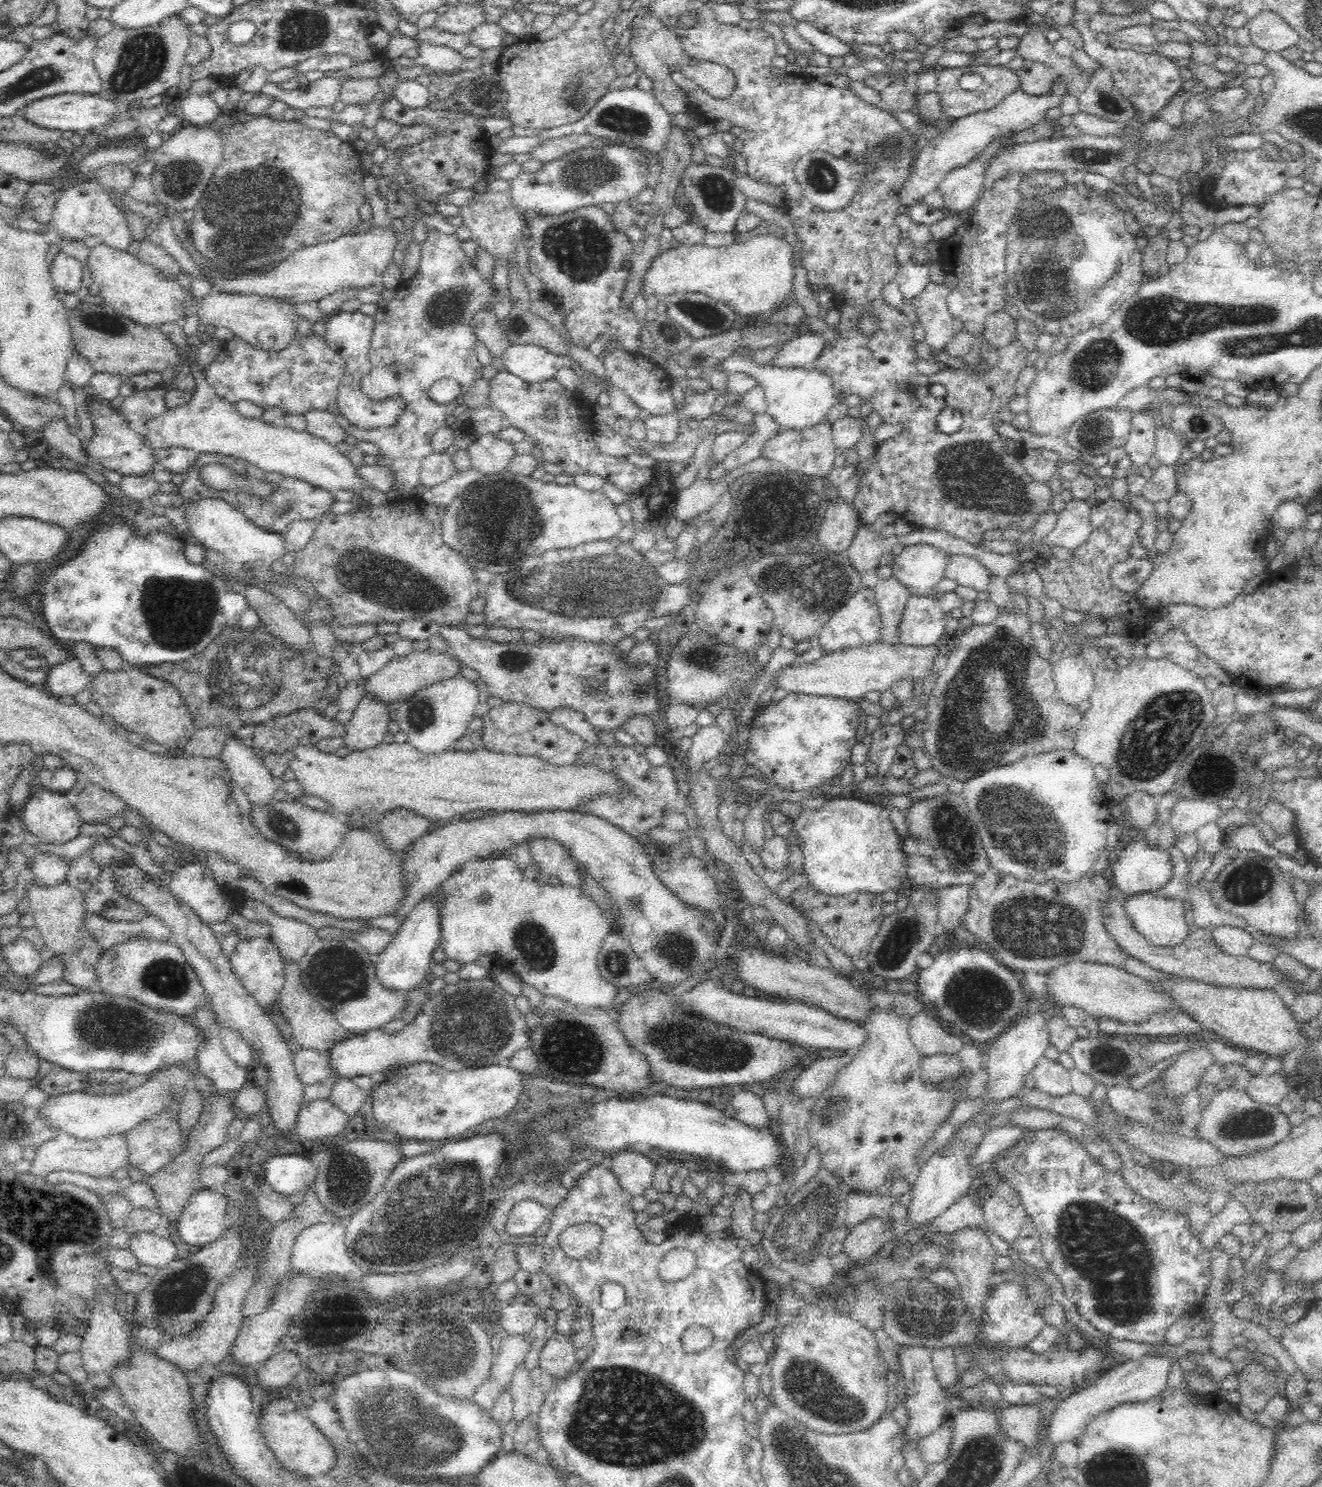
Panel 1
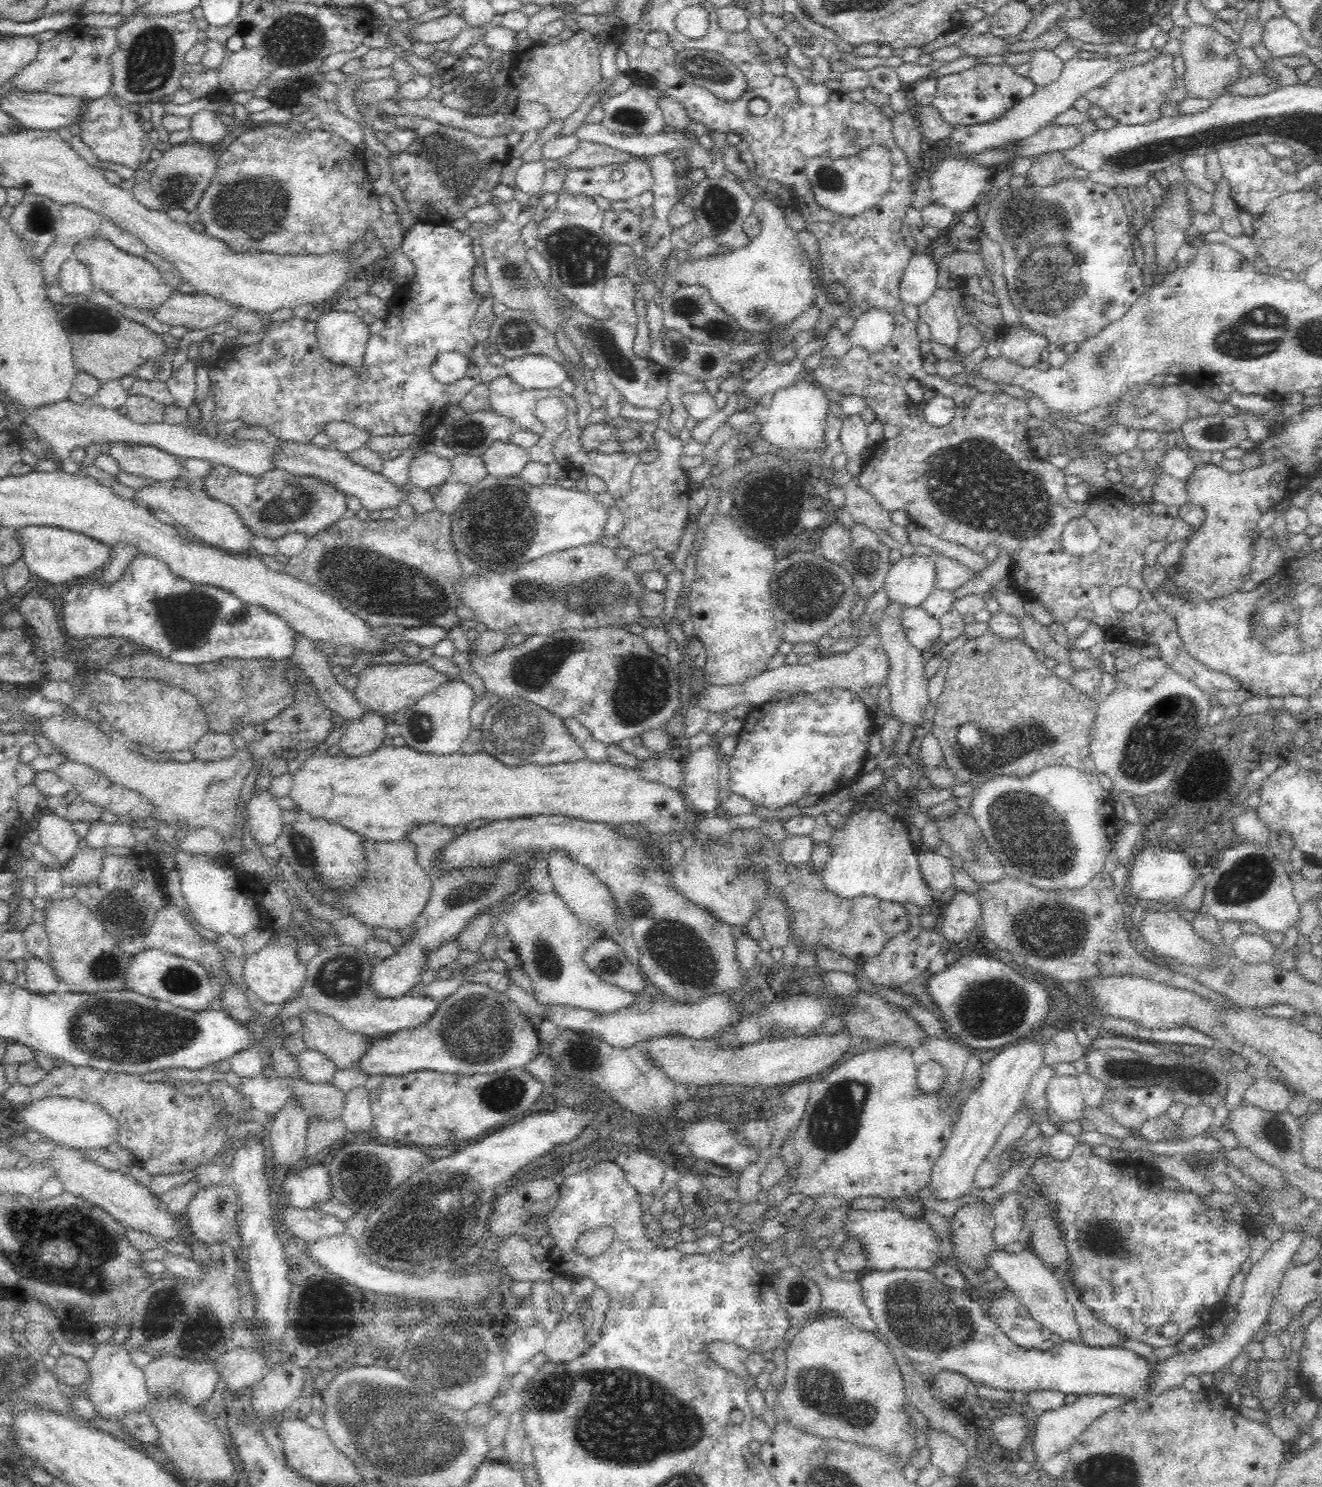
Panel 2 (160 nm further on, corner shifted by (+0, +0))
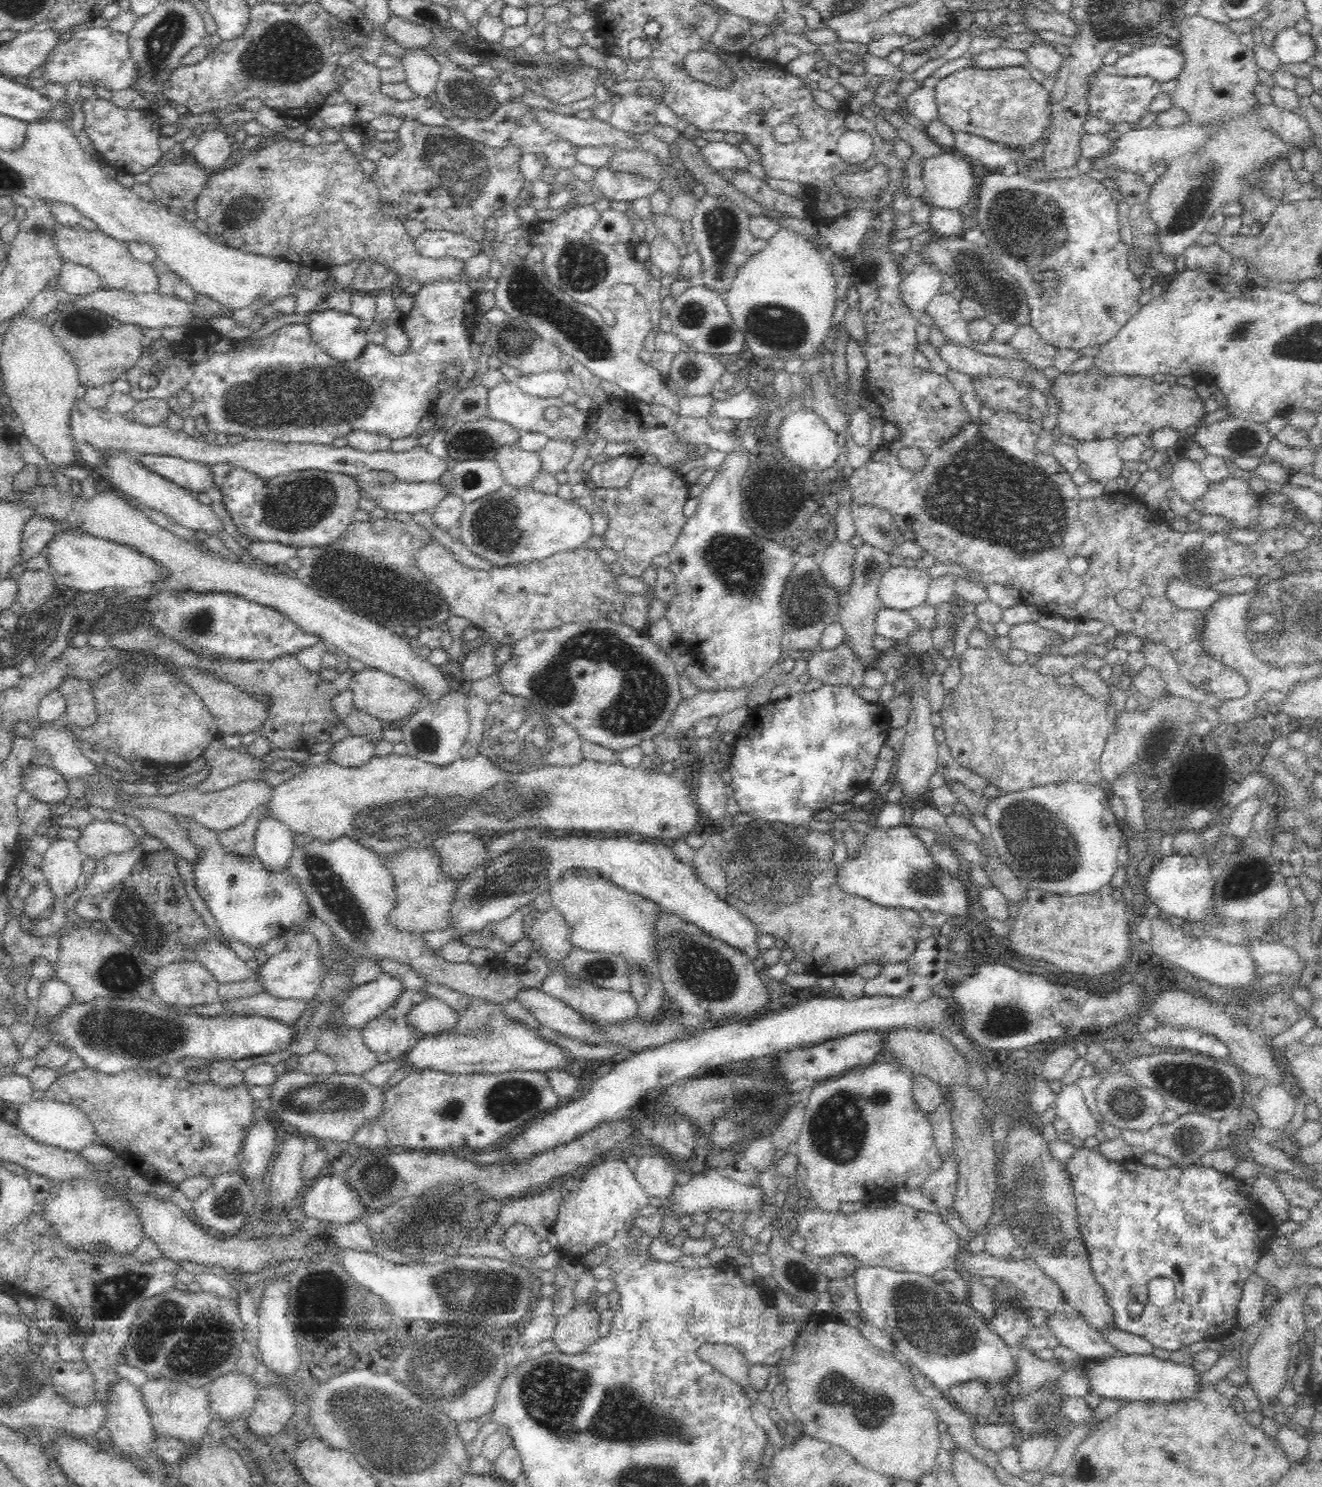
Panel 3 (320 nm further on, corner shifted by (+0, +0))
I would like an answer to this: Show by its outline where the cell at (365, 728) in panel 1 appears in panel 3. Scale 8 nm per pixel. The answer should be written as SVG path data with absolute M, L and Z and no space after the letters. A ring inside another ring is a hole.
M350 734L344 740L336 742L328 752L328 756L330 761L345 766L345 768L358 768L375 756L374 749L373 738Z

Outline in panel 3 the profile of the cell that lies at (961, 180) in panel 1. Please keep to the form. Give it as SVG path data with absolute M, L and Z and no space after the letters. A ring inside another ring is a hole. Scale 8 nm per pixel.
M947 152L940 156L934 156L934 158L925 159L922 164L922 174L927 194L925 200L933 207L958 211L966 204L974 205L981 172L977 171L962 156Z

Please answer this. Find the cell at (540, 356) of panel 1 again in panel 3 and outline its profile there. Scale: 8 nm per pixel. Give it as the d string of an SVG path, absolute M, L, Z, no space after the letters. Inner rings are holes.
M503 364L501 372L506 381L514 383L522 393L529 395L561 397L568 388L568 380L559 369L524 374L512 366Z

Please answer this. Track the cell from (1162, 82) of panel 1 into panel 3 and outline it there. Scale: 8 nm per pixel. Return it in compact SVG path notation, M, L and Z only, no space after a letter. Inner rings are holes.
M1104 74L1096 82L1090 84L1086 100L1088 101L1089 114L1097 116L1113 124L1123 122L1134 125L1148 112L1150 102L1162 90L1161 82L1146 76L1116 76Z

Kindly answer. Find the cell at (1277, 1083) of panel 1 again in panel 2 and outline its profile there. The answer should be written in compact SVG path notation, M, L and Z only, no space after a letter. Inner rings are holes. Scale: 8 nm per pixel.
M1269 1077L1254 1080L1243 1098L1256 1108L1272 1113L1286 1111L1291 1099L1288 1086L1283 1080L1276 1081Z

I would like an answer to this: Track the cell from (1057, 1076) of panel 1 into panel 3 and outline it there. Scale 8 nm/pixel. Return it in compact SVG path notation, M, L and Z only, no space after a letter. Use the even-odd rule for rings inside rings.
M1078 1082L1058 1084L1055 1089L1054 1114L1068 1124L1069 1137L1084 1140L1095 1136L1097 1121L1084 1101Z

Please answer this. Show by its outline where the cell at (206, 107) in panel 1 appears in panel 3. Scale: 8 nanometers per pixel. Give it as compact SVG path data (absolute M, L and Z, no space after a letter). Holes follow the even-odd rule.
M214 125L204 129L197 140L191 155L200 165L204 165L208 169L208 174L223 169L230 154L235 149L230 144L228 134L222 130L216 130Z

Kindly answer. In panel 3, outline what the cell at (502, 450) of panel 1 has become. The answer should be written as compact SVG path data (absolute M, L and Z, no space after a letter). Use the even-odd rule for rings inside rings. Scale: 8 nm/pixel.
M504 445L493 456L506 483L514 487L528 487L541 468L539 453L522 450L517 445Z

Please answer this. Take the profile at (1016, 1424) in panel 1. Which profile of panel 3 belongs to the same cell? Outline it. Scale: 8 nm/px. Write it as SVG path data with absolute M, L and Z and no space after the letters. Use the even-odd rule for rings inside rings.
M988 1422L984 1425L976 1424L974 1434L982 1447L986 1447L993 1453L1002 1452L1004 1448L1013 1446L1020 1440L1018 1429L1008 1424L990 1424Z

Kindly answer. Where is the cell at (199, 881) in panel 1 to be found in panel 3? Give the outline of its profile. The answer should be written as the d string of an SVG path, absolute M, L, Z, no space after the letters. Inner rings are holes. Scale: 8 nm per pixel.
M189 817L187 820L190 842L202 852L202 856L198 858L193 866L194 888L196 888L198 896L206 902L206 906L208 906L210 914L214 916L214 920L216 920L224 938L238 940L251 950L256 951L258 948L263 948L272 938L279 936L292 937L298 933L306 932L303 928L305 922L314 915L313 910L305 901L300 887L297 886L296 879L291 874L283 871L278 873L268 871L257 857L238 857L219 844L216 832L196 824Z

